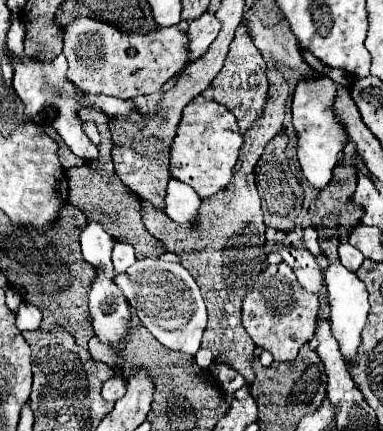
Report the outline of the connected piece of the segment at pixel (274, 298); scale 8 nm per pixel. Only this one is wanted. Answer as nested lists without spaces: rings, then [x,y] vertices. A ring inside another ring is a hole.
[[[285,263],[269,265],[243,299],[243,327],[255,345],[271,351],[275,361],[293,361],[299,353],[299,347],[313,339],[315,321],[319,315],[319,299],[313,293],[307,293],[293,269]]]

